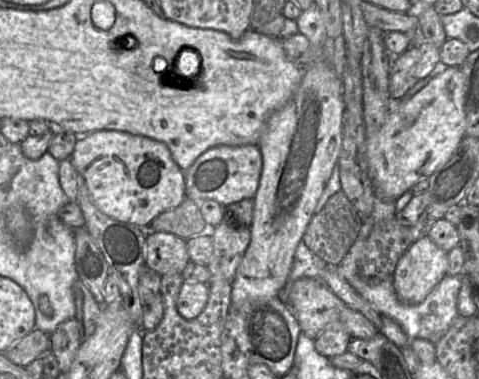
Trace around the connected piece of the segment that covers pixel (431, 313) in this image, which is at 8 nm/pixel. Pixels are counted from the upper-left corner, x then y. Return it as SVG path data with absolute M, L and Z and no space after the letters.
M409 191L403 193L396 201L375 196L371 216L367 220L362 220L357 239L336 270L339 275L382 315L382 317L388 317L397 322L410 340L421 338L436 344L446 334L453 322L459 318L457 300L462 286L462 275L446 275L428 294L423 302L418 304L406 304L401 302L397 297L393 286L393 276L383 277L376 281L366 281L361 278L358 273L358 261L362 256L367 236L373 224L394 219L395 214L402 211L412 197L413 194Z

